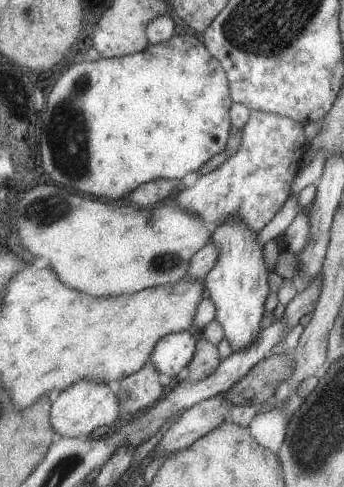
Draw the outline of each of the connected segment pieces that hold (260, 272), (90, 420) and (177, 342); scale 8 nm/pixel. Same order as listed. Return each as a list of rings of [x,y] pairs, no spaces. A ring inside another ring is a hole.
[[[238,219],[215,225],[216,228],[210,237],[210,242],[218,248],[219,255],[214,262],[214,266],[207,272],[203,284],[206,298],[213,302],[216,309],[215,320],[221,326],[225,340],[233,351],[241,351],[251,347],[256,342],[261,331],[261,320],[265,312],[264,304],[267,295],[270,293],[267,276],[269,270],[265,267],[262,258],[262,247],[256,242],[256,235],[244,223]]]
[[[80,379],[57,394],[51,402],[49,425],[61,437],[89,436],[93,429],[106,426],[111,429],[115,418],[121,415],[113,385],[95,379]]]
[[[192,330],[164,335],[153,348],[149,363],[160,373],[175,378],[193,357],[196,348]]]

